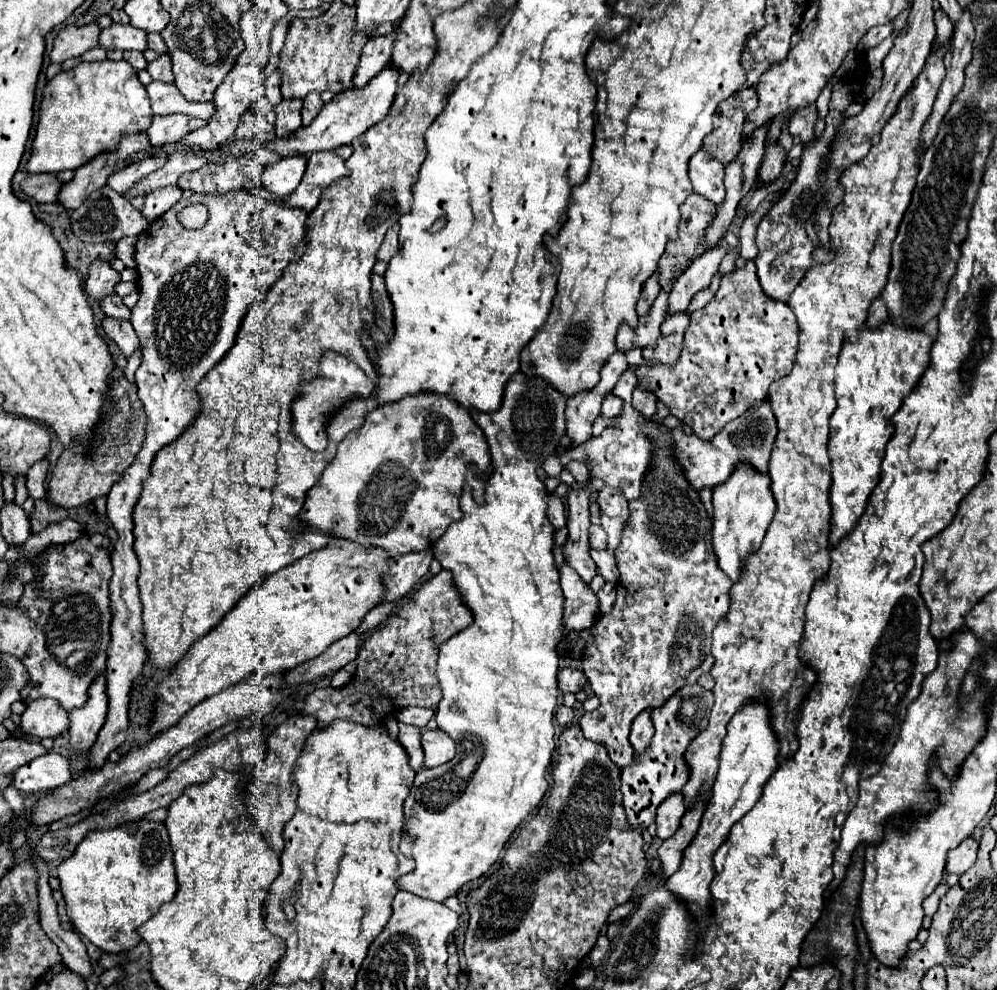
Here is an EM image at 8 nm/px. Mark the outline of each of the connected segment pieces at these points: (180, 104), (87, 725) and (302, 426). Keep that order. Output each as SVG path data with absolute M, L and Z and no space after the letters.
M151 81L147 85L147 93L149 93L149 99L151 99L153 115L185 113L185 115L191 115L191 117L209 119L209 117L213 117L213 111L217 111L211 101L209 103L191 103L191 101L187 101L173 83Z
M101 675L89 687L89 701L81 709L69 713L69 745L75 753L87 753L107 715L107 695L105 695L105 675Z
M325 353L321 359L319 377L307 385L301 385L299 397L293 403L293 419L295 419L293 433L311 451L323 451L327 445L327 437L325 437L325 429L323 429L327 423L327 417L337 407L341 407L349 397L357 397L357 395L367 397L373 389L375 389L375 385L369 383L367 377L363 377L363 371L357 365L351 365L351 361L347 357L343 357L339 353Z

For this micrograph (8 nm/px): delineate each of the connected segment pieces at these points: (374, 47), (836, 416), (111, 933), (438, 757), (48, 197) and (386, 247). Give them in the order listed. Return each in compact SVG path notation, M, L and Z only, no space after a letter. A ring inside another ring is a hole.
M401 23L393 25L391 35L379 35L379 37L371 37L367 41L367 45L363 47L361 63L357 67L357 75L353 79L353 87L365 87L391 61L397 29L401 29Z
M891 323L881 325L875 331L859 329L849 331L839 363L835 367L835 393L837 409L831 415L831 437L829 437L829 459L831 459L831 531L829 549L849 535L857 519L867 509L871 491L875 489L881 475L881 461L885 445L891 439L889 417L899 411L903 399L913 393L919 379L929 367L929 353L933 339L921 331L893 327Z
M147 819L131 821L113 829L89 831L85 839L77 845L75 853L59 863L57 875L67 903L67 913L75 929L79 929L93 945L97 945L105 953L121 953L135 947L139 943L139 935L135 933L135 929L147 919L151 919L159 911L161 903L171 901L177 889L173 853L169 845L169 835L165 831L165 823Z
M441 729L425 731L421 735L421 743L425 749L425 767L443 765L451 761L455 755L455 741Z
M27 175L21 181L21 189L37 203L55 203L61 181L55 175Z
M393 225L389 231L387 231L387 235L385 235L385 239L383 239L383 245L381 245L381 249L379 249L379 255L377 255L377 259L379 261L389 261L393 255L395 255L395 251L397 251L397 233L399 233L399 225Z

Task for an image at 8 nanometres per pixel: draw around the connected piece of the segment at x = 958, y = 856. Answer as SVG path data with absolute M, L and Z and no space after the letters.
M965 839L959 847L949 851L945 869L947 869L947 873L963 875L975 863L975 857L977 857L977 841L967 841Z

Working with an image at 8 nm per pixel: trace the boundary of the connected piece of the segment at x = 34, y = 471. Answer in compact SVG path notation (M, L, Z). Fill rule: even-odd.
M47 459L35 463L26 473L26 486L29 496L33 499L43 499L45 497L45 475L47 475Z

